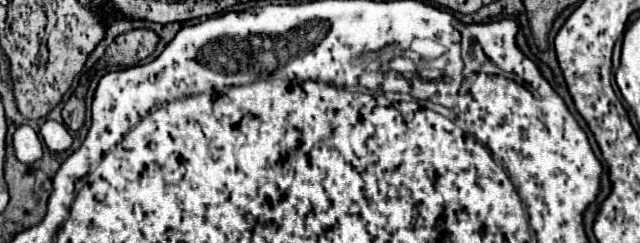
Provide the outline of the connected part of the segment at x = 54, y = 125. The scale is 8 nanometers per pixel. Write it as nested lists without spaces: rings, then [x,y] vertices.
[[[46,120],[40,128],[40,136],[42,136],[44,144],[54,152],[64,152],[72,146],[70,132],[66,130],[64,124],[60,124],[56,120]]]

